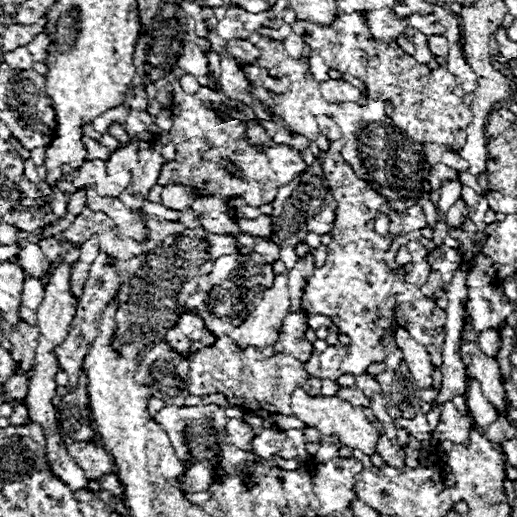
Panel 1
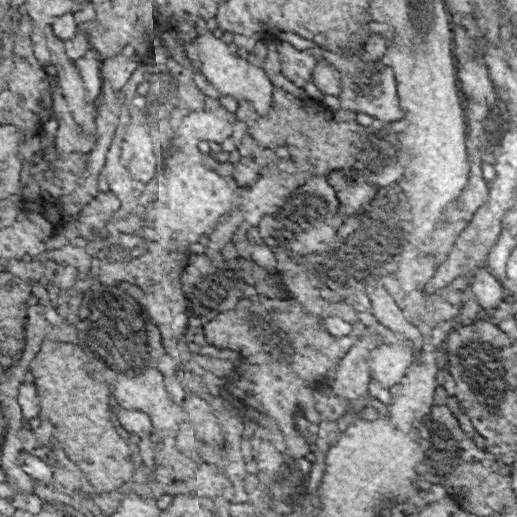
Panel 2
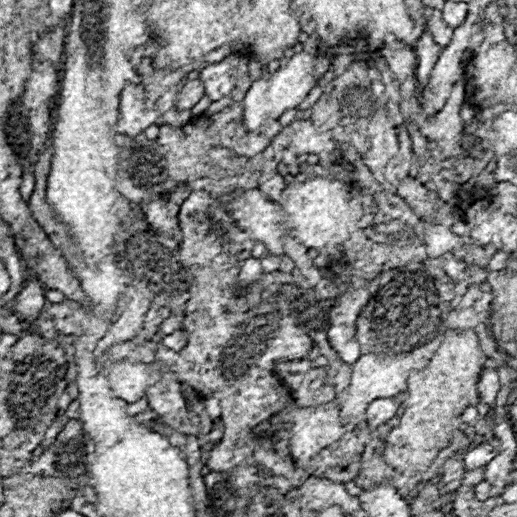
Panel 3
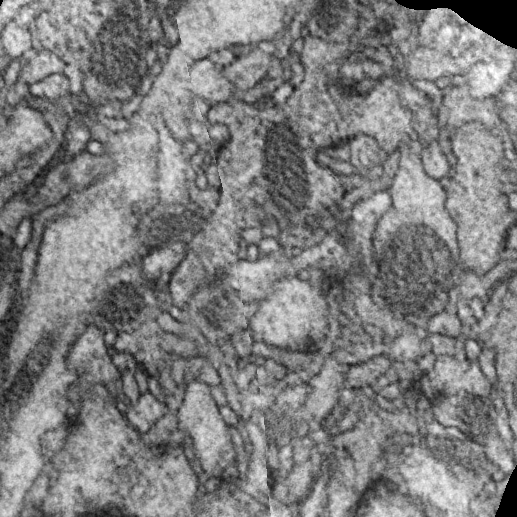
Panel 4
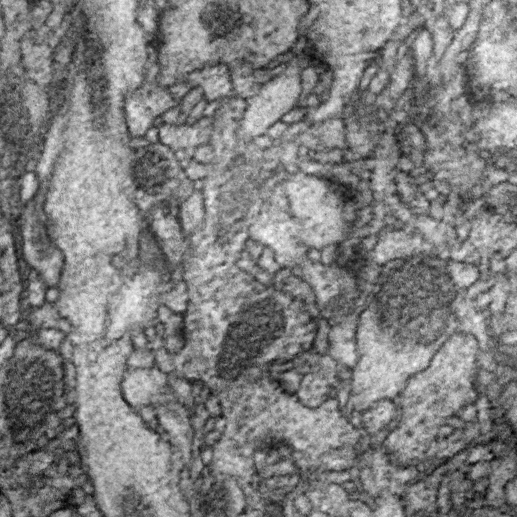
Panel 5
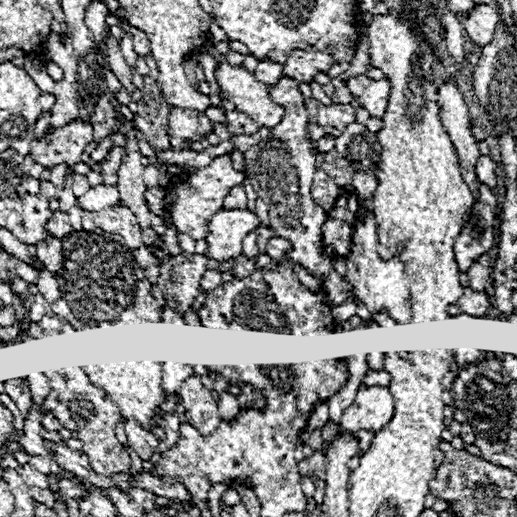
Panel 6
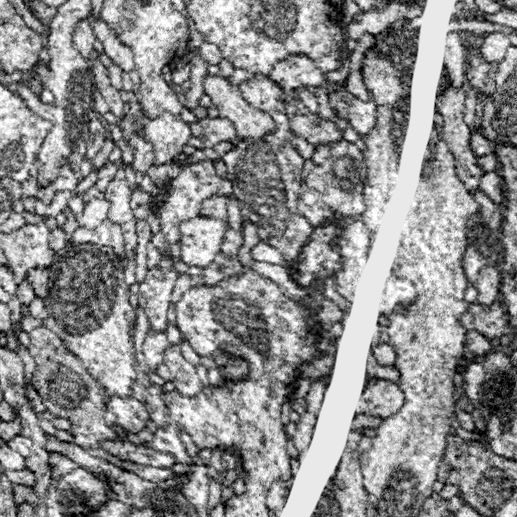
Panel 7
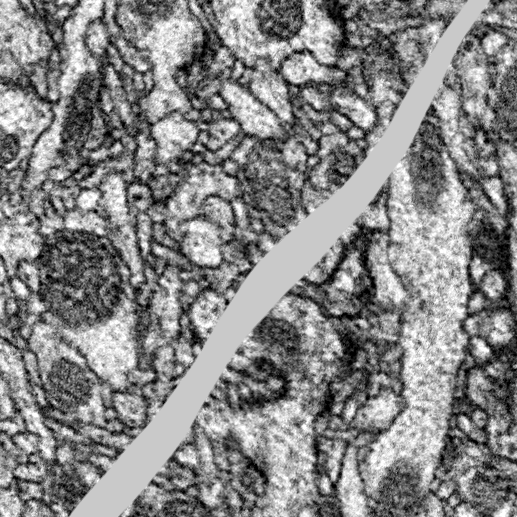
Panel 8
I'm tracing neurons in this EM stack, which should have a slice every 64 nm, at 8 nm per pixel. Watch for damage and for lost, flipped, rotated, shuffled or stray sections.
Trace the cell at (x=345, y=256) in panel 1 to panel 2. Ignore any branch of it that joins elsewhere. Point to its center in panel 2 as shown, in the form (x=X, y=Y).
(x=188, y=200)

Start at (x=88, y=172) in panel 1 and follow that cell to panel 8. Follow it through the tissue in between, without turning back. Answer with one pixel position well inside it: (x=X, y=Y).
(x=378, y=415)

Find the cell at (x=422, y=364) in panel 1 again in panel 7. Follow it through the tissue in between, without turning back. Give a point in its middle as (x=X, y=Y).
(x=118, y=193)

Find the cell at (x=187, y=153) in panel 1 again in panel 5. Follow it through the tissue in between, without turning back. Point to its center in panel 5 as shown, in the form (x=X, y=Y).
(x=234, y=327)

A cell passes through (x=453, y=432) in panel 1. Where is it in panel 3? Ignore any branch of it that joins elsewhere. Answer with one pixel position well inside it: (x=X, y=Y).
(x=402, y=63)

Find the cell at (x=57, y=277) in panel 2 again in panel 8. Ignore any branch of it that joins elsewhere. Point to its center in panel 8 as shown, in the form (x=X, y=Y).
(x=29, y=274)

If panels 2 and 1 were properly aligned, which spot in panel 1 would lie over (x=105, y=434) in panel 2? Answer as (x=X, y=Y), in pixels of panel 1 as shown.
(x=361, y=69)

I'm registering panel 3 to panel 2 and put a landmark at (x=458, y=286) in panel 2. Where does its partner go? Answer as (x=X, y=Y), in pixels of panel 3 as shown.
(x=57, y=299)

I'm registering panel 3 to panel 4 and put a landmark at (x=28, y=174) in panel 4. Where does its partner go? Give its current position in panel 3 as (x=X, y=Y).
(x=5, y=242)

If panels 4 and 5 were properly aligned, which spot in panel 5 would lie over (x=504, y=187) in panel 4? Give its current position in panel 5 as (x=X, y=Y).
(x=453, y=421)

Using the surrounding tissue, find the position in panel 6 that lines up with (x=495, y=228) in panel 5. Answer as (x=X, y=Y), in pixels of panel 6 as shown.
(x=19, y=199)

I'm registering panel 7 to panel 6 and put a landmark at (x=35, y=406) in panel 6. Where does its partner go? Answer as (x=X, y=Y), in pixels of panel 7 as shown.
(x=17, y=388)

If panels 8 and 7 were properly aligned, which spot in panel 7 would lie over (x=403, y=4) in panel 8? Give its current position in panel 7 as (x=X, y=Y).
(x=401, y=7)

